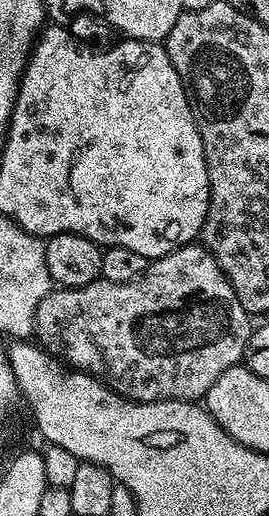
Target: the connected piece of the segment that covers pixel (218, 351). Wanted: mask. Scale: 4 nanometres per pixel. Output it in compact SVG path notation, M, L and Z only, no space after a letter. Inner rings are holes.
M191 244L168 252L162 258L153 259L147 265L146 271L131 282L99 280L80 288L51 289L36 308L33 337L36 339L37 345L41 346L46 353L54 355L55 358L69 364L73 369L82 370L85 374L99 378L103 384L110 387L111 390L115 390L120 397L129 398L131 402L167 402L168 400L193 402L205 399L208 388L212 388L212 384L216 384L219 376L228 372L228 368L239 365L245 359L246 345L250 339L251 329L251 315L247 314L240 304L232 284L226 279L220 268L220 264L216 264L216 260L205 246Z

